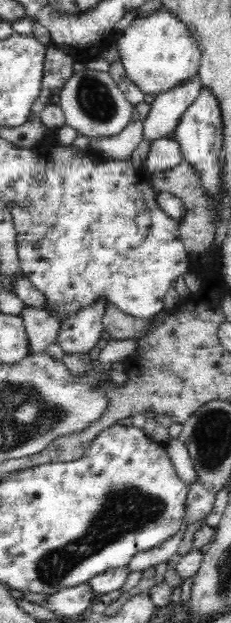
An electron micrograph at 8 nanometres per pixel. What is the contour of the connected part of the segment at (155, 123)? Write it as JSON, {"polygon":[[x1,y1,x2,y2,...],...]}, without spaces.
{"polygon":[[190,78,185,84,158,94,150,104,143,123,143,138,130,156,135,164,145,164,151,143,173,133,186,108,197,98,200,78]]}

